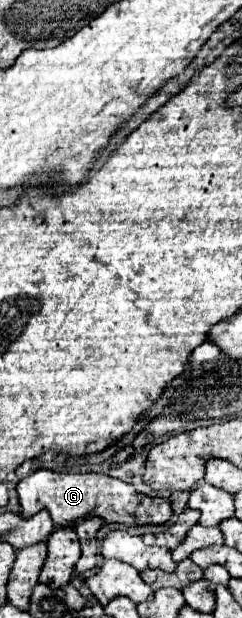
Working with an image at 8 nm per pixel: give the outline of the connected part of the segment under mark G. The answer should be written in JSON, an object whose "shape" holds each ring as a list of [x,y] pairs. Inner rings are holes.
{"shape":[[[36,469],[18,483],[22,515],[32,517],[40,509],[48,509],[56,525],[74,525],[78,519],[94,513],[106,523],[122,525],[162,525],[172,517],[172,503],[162,497],[138,493],[134,485],[114,479],[104,473],[64,473],[52,469]]]}

